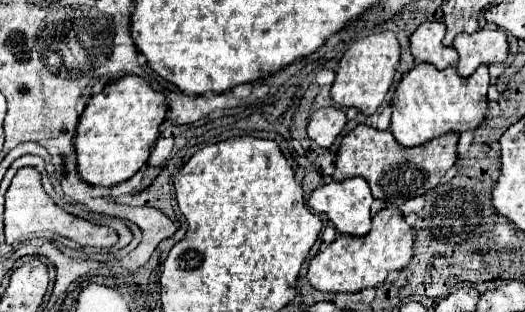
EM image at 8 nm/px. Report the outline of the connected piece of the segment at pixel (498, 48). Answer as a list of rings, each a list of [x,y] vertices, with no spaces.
[[[479,29],[471,35],[461,33],[455,37],[453,47],[459,53],[457,71],[461,77],[469,77],[475,73],[479,65],[503,63],[509,55],[507,37],[503,31],[487,31]]]

